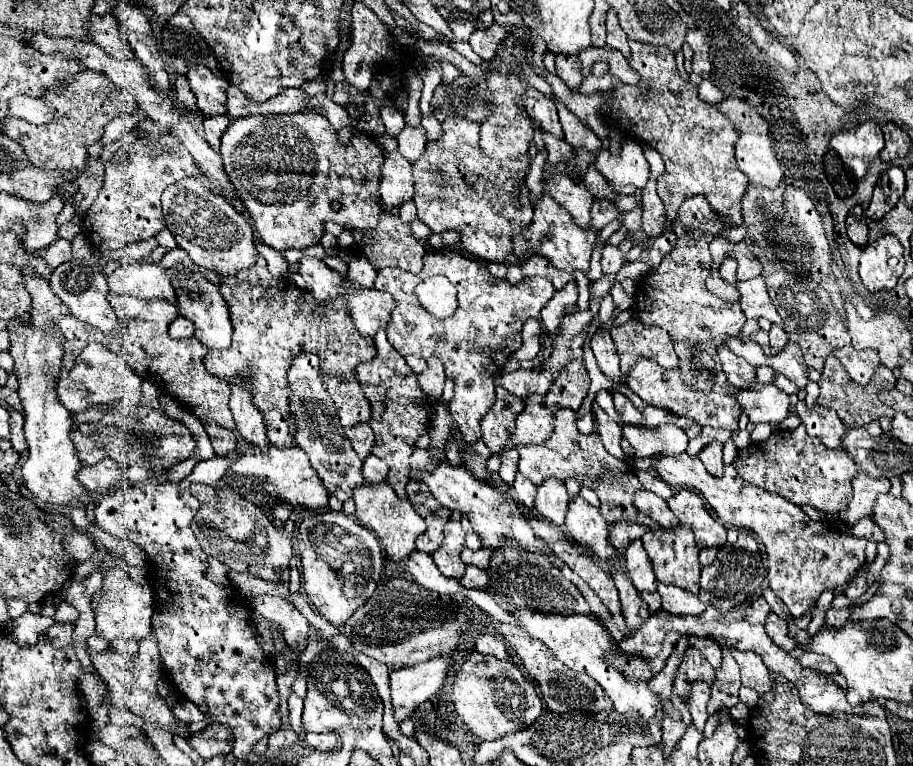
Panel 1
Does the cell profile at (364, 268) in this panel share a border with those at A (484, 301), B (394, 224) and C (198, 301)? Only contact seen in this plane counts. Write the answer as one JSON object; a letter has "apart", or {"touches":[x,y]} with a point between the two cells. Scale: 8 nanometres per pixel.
{"A":{"touches":[375,279]},"B":{"touches":[366,259]},"C":"apart"}

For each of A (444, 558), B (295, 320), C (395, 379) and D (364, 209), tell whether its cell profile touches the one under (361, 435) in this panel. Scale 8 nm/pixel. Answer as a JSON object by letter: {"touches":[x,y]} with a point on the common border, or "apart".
{"A":"apart","B":{"touches":[356,423]},"C":{"touches":[374,435]},"D":"apart"}

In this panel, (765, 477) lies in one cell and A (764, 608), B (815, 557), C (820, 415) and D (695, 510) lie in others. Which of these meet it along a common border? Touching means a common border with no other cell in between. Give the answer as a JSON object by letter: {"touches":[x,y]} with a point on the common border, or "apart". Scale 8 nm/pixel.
{"A":"apart","B":{"touches":[764,489]},"C":{"touches":[818,439]},"D":"apart"}

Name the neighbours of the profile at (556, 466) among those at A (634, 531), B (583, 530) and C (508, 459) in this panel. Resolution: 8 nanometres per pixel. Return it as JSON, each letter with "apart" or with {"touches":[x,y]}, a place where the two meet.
{"A":{"touches":[631,522]},"B":{"touches":[603,518]},"C":{"touches":[518,458]}}

